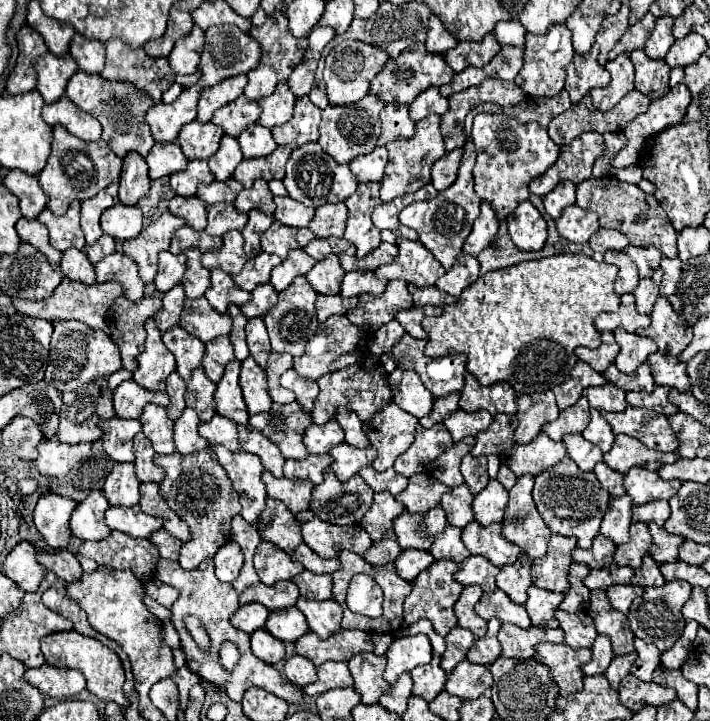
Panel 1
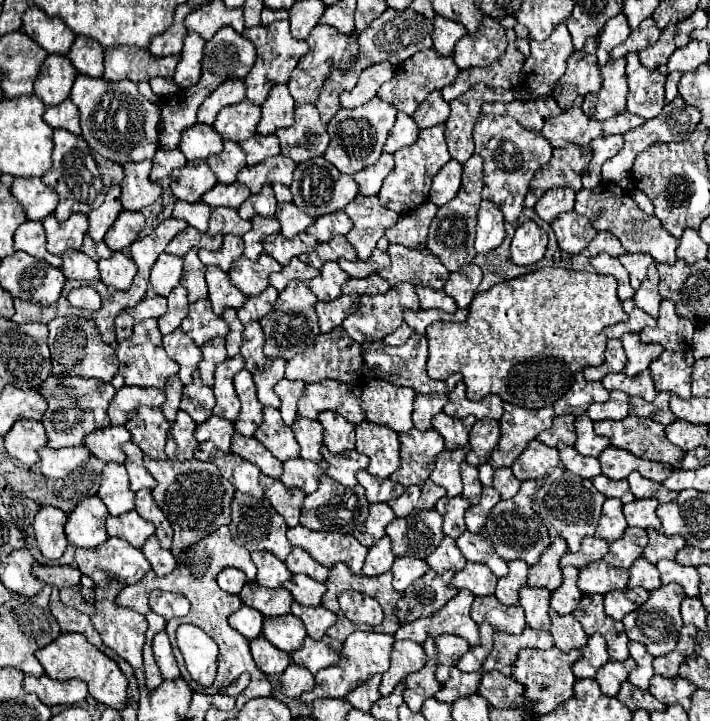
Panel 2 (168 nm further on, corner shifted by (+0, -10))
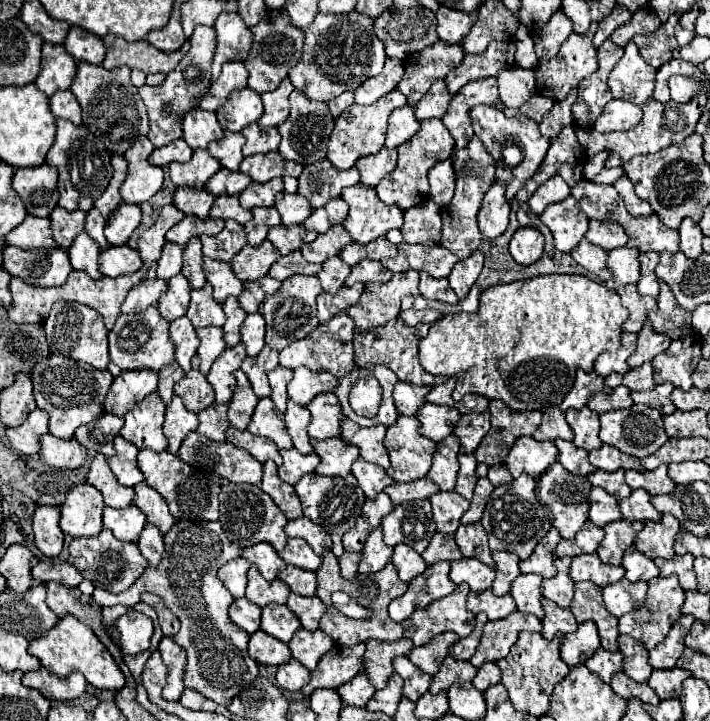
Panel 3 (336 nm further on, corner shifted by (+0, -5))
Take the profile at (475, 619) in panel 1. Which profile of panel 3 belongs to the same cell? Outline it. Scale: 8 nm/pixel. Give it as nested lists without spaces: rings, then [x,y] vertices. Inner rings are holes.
[[[458,585],[450,595],[430,603],[424,609],[414,611],[408,619],[402,621],[404,637],[412,639],[414,645],[424,645],[434,635],[440,635],[444,631],[458,633],[460,637],[470,635],[476,625],[476,619],[474,613],[466,609],[468,593],[470,587]]]

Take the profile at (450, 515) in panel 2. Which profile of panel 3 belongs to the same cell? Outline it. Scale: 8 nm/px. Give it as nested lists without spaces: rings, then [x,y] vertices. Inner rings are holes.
[[[440,491],[430,499],[430,503],[436,529],[444,535],[454,535],[454,531],[460,525],[460,517],[468,509],[468,501],[456,491],[446,491],[446,493]]]

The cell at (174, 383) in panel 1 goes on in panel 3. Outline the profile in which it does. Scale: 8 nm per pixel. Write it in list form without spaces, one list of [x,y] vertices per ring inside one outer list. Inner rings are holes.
[[[176,361],[158,371],[158,393],[166,405],[170,405],[170,399],[174,393],[172,389],[182,377],[184,377],[184,371],[182,371],[182,367],[178,367]]]

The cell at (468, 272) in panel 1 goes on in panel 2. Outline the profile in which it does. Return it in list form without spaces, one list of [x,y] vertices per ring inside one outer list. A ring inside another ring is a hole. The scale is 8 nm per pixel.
[[[466,264],[464,268],[450,274],[444,292],[454,298],[458,308],[468,308],[472,296],[478,290],[480,280],[482,280],[482,270],[476,264]]]

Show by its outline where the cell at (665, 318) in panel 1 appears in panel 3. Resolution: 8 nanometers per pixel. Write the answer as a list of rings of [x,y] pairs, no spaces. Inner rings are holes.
[[[660,283],[660,297],[658,297],[658,309],[648,315],[656,331],[666,333],[670,339],[680,339],[692,333],[690,325],[690,311],[684,311],[684,307],[678,305],[674,299],[674,293],[666,283]]]

